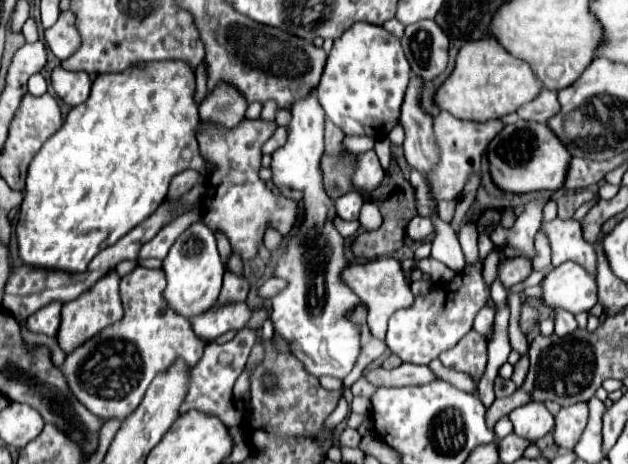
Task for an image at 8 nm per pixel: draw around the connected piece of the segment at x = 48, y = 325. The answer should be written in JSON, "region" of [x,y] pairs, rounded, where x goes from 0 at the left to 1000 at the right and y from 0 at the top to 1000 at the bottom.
{"region":[[[81,651],[78,659],[59,668],[46,681],[46,711],[59,720],[88,724],[94,711],[94,685],[97,685],[97,655]]]}

